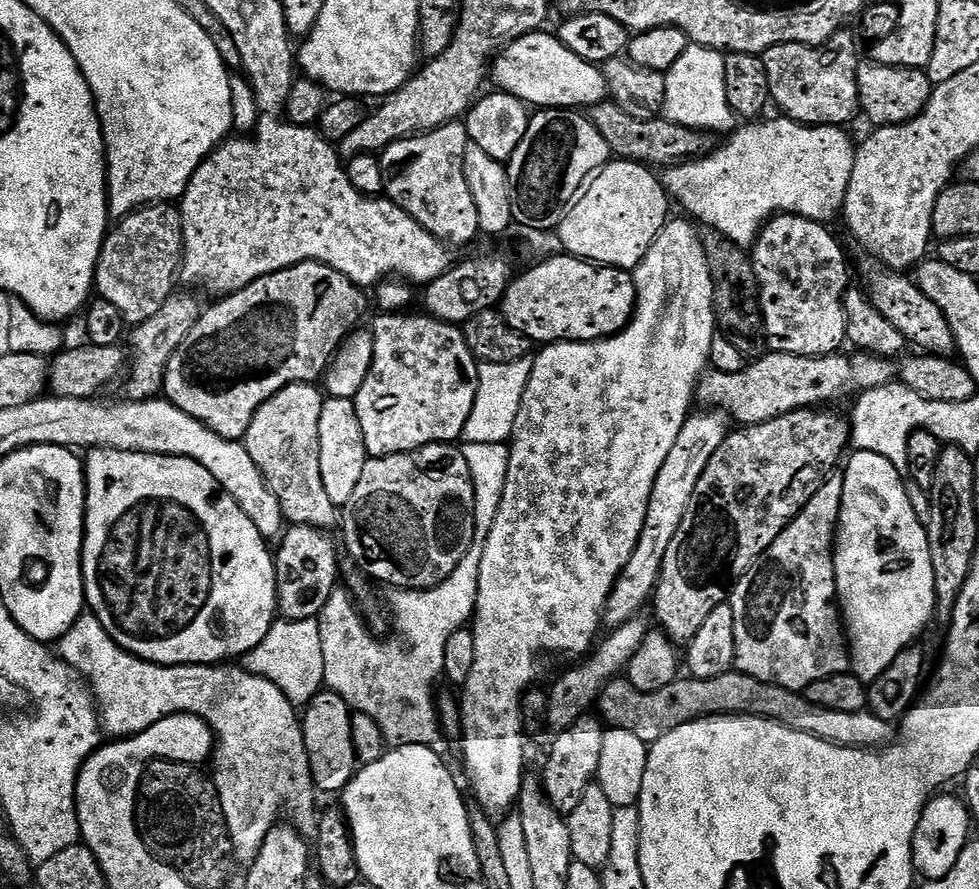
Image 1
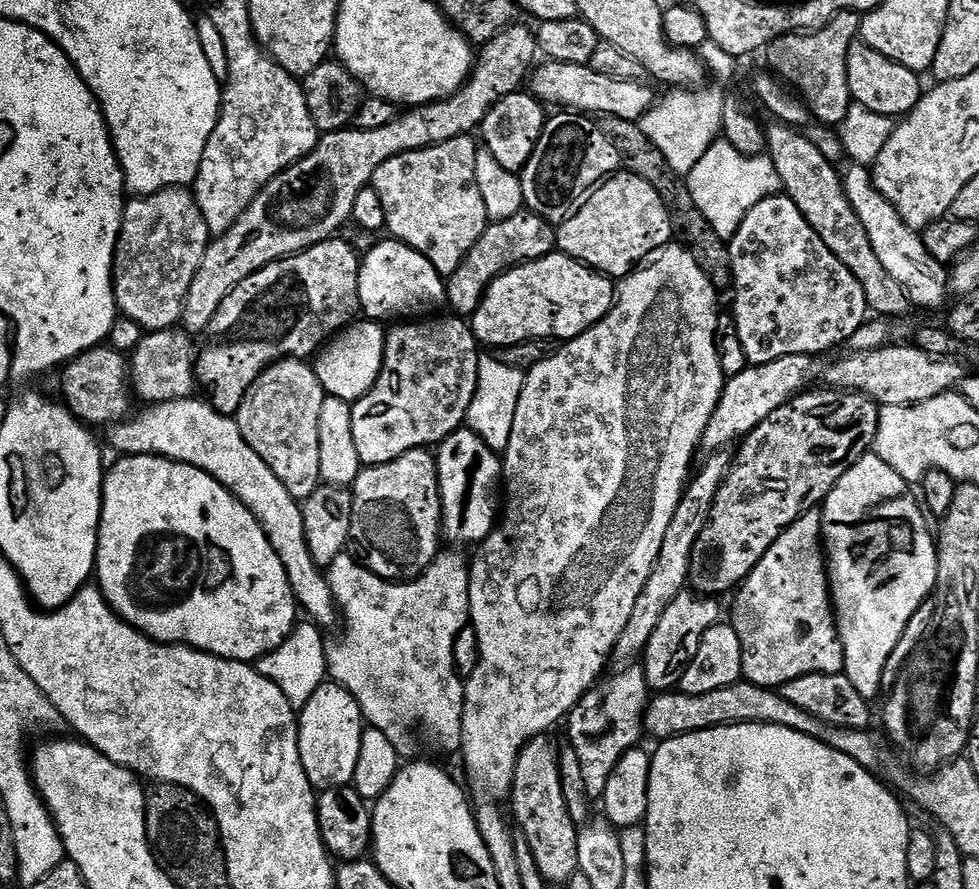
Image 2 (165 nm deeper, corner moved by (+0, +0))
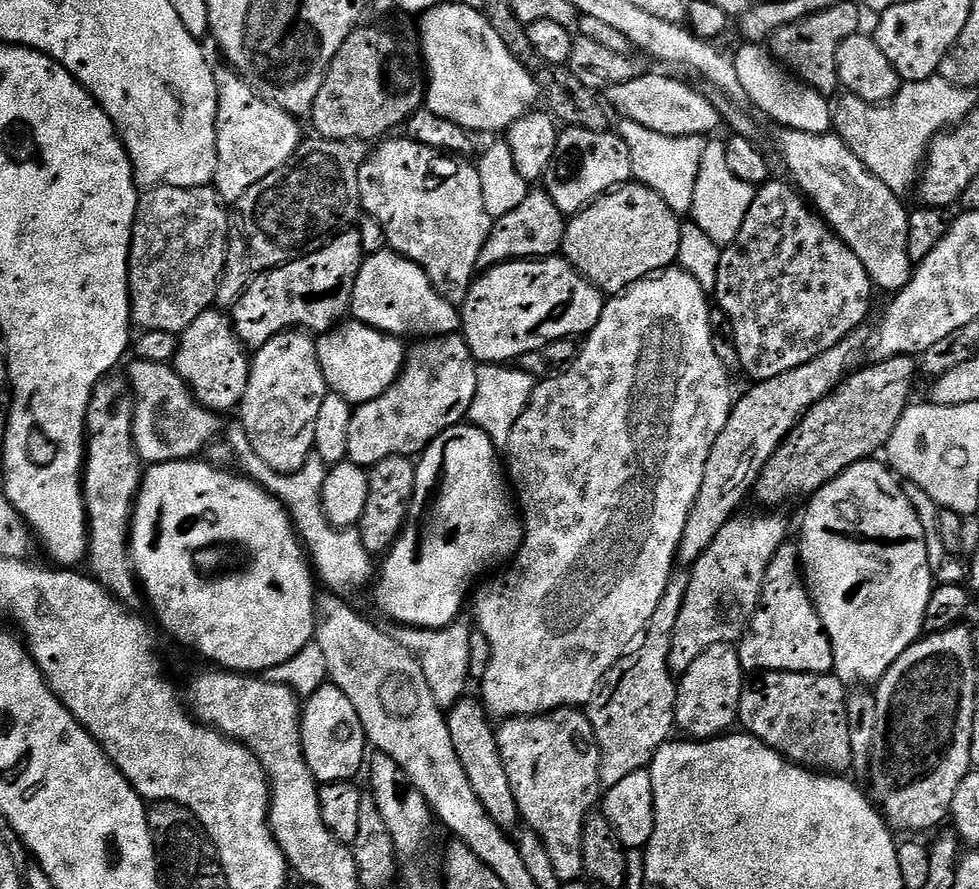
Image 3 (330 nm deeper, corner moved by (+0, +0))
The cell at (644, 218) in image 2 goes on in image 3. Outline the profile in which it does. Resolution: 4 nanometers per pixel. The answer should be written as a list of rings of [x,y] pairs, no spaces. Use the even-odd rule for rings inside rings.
[[[629,182],[592,201],[567,221],[564,230],[563,255],[584,279],[605,294],[619,294],[632,284],[646,279],[665,268],[673,267],[680,255],[681,217],[662,202],[654,190],[639,182]]]

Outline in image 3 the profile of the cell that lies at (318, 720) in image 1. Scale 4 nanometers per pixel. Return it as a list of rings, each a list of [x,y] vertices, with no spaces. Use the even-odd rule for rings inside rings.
[[[331,682],[323,683],[307,697],[301,713],[301,736],[304,760],[320,784],[352,780],[368,751],[367,736],[357,710],[351,705],[350,698]]]

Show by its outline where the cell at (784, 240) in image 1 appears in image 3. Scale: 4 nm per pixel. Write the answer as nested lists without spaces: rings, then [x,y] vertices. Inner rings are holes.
[[[769,179],[767,184],[761,184],[756,188],[756,197],[754,202],[750,202],[750,210],[742,222],[742,230],[738,230],[738,238],[721,251],[718,282],[714,293],[715,303],[727,314],[732,323],[740,368],[746,375],[753,376],[751,379],[756,382],[781,376],[798,366],[809,364],[813,358],[830,350],[835,344],[849,339],[853,335],[852,331],[867,318],[868,311],[872,308],[872,292],[874,293],[872,279],[866,274],[866,266],[858,262],[858,254],[854,254],[854,250],[850,250],[850,246],[846,246],[846,242],[840,240],[839,236],[828,227],[824,217],[814,211],[811,203],[791,183],[783,184],[776,179]]]

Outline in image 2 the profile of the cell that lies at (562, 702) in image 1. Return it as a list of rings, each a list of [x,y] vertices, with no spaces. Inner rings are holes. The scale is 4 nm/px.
[[[721,450],[707,457],[704,469],[689,479],[683,498],[678,502],[678,510],[674,510],[674,518],[670,518],[670,526],[666,529],[666,538],[662,538],[662,550],[658,550],[658,562],[654,562],[654,570],[642,590],[638,594],[638,602],[630,614],[626,629],[622,632],[615,644],[613,659],[626,664],[634,656],[639,657],[647,646],[651,634],[658,626],[662,614],[666,614],[666,606],[678,598],[678,594],[689,587],[688,575],[690,574],[690,562],[694,542],[698,542],[698,534],[702,534],[702,526],[706,524],[710,516],[710,510],[714,506],[714,498],[722,486],[722,482],[728,476],[730,456],[727,451]]]

